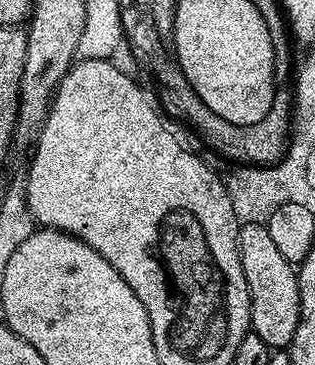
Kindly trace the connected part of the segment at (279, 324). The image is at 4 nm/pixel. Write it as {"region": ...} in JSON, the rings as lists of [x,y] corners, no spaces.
{"region":[[[242,223],[239,228],[239,255],[241,268],[245,272],[245,280],[249,284],[249,300],[251,301],[250,333],[261,336],[265,344],[272,348],[290,347],[293,336],[299,327],[299,275],[296,267],[281,251],[277,243],[269,236],[269,228],[261,223]]]}

